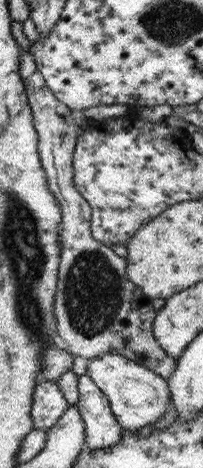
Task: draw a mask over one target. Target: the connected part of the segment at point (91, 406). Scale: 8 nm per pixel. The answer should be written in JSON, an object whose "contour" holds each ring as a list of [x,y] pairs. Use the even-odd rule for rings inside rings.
{"contour":[[[84,373],[77,379],[78,401],[76,402],[81,421],[85,427],[84,449],[108,449],[115,446],[123,436],[105,395],[99,390],[89,375]]]}

